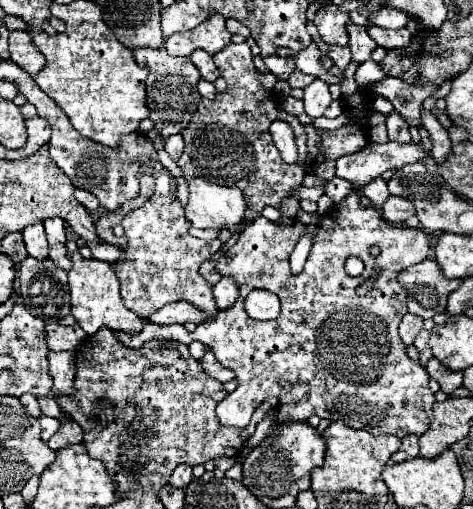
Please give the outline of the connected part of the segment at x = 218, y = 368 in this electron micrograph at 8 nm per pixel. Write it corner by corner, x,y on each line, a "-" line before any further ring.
211,348
205,350
205,354
203,354
203,358
201,358
201,366
203,366
203,370
205,370
211,378
215,378
215,380
219,380
219,382
229,382
229,380
235,378
235,374
233,374
229,368
225,368
223,364
217,362
215,354
211,352

